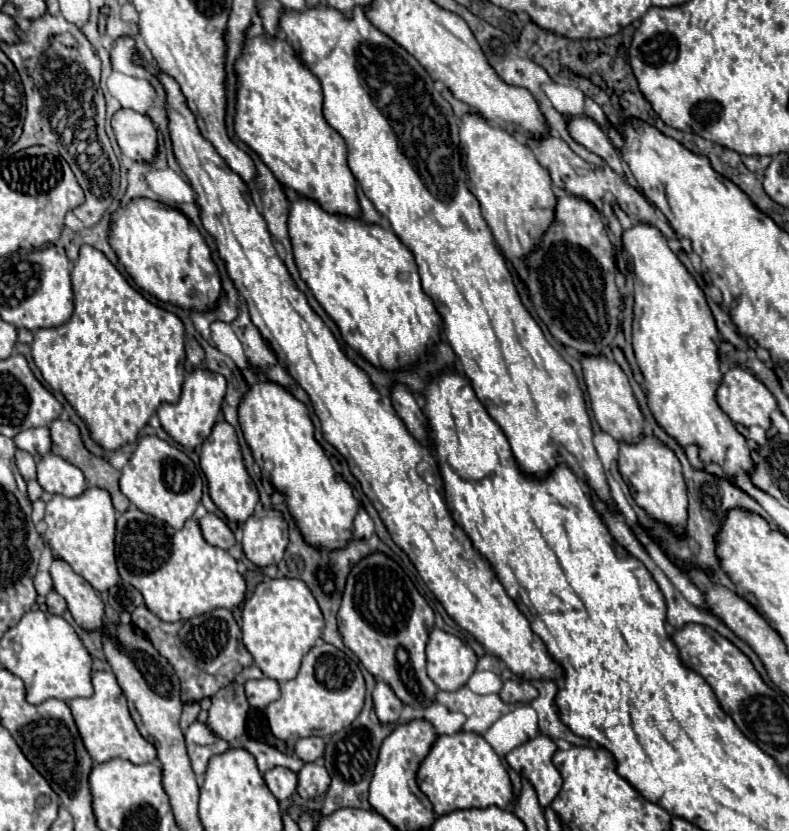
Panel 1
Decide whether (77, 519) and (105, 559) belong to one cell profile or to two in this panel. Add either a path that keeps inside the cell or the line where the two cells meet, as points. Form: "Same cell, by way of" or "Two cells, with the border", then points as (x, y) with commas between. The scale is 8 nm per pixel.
Same cell, by way of (88, 548)

